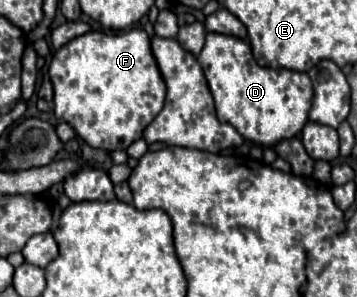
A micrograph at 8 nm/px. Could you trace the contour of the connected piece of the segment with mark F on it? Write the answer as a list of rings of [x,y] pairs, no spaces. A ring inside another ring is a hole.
[[[124,30],[114,36],[106,36],[104,32],[84,34],[54,54],[48,74],[54,84],[56,118],[68,122],[88,146],[108,152],[126,150],[132,142],[140,140],[144,128],[158,116],[166,98],[166,84],[152,54],[150,36],[144,30]]]

